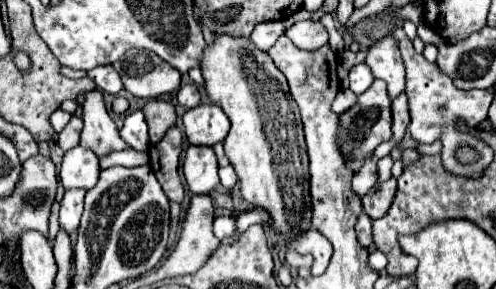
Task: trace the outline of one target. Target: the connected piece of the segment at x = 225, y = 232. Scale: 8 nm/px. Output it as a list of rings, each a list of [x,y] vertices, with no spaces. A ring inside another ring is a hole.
[[[218,216],[214,220],[214,234],[222,238],[230,238],[236,234],[236,220],[232,216]]]

